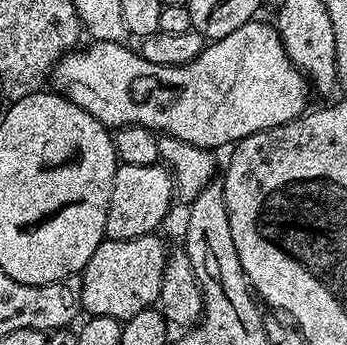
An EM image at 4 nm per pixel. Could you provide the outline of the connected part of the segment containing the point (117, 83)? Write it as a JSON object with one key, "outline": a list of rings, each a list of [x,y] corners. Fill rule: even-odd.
{"outline":[[[260,18],[248,20],[238,26],[234,34],[226,34],[226,38],[205,43],[196,59],[185,64],[146,62],[139,51],[132,49],[131,52],[127,43],[97,40],[89,43],[89,48],[81,47],[63,53],[50,73],[50,80],[57,84],[53,84],[57,89],[66,90],[68,99],[82,106],[82,110],[94,114],[94,118],[98,118],[98,122],[110,130],[137,124],[199,148],[227,149],[250,134],[261,132],[263,128],[282,126],[309,111],[309,81],[286,54],[279,31],[269,24],[263,24]]]}

